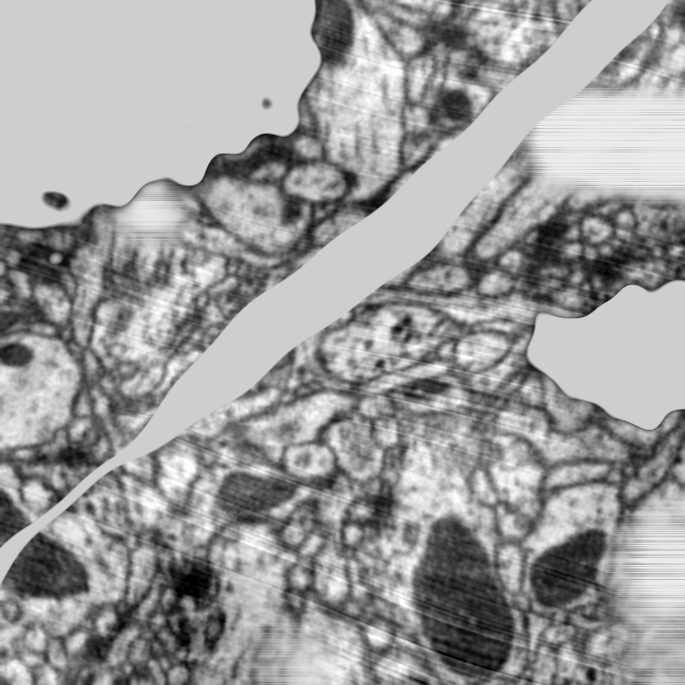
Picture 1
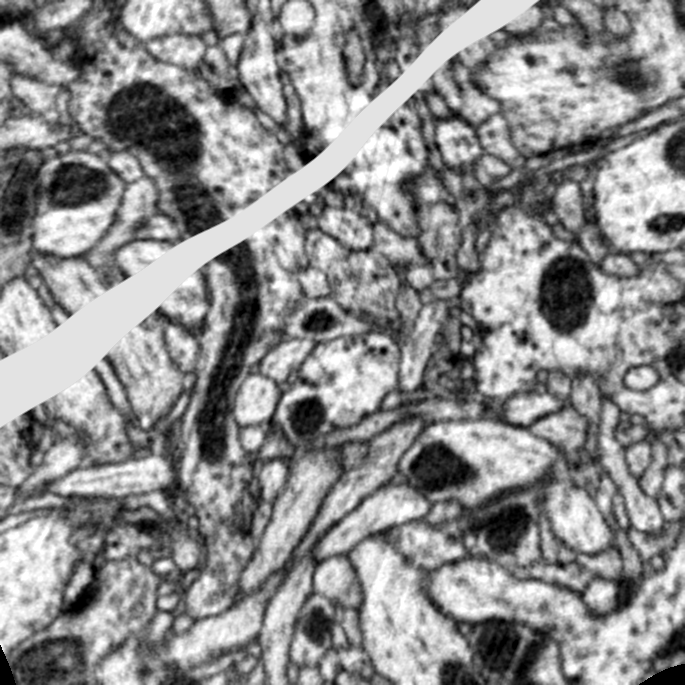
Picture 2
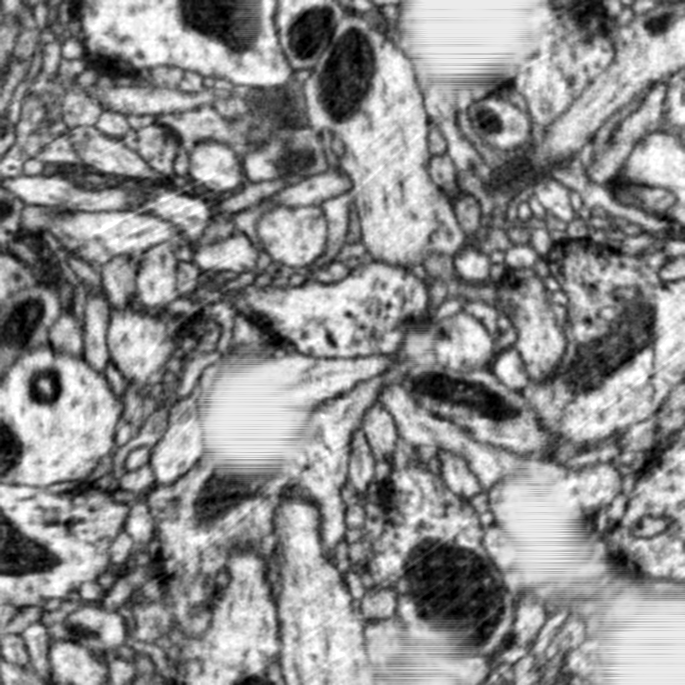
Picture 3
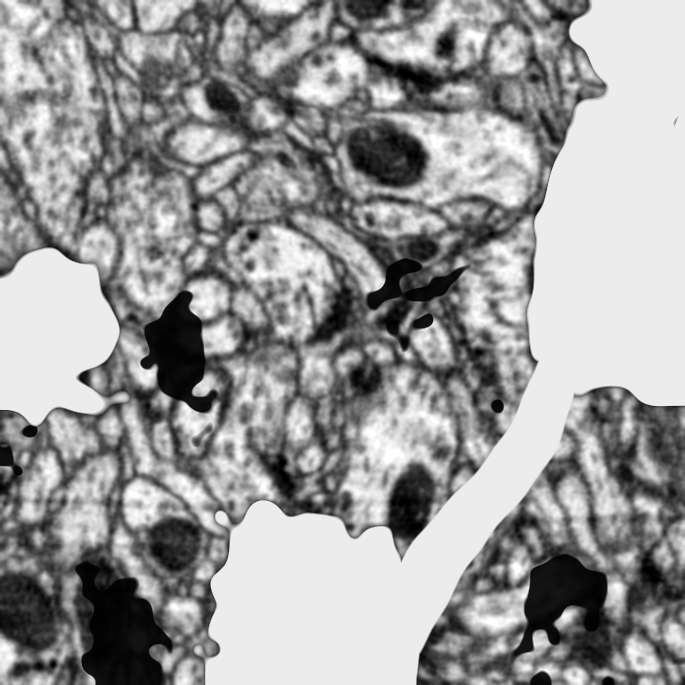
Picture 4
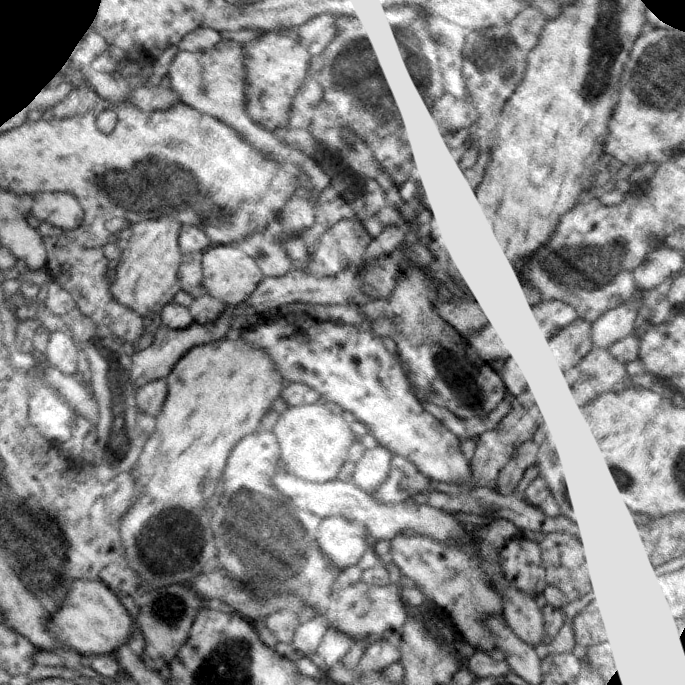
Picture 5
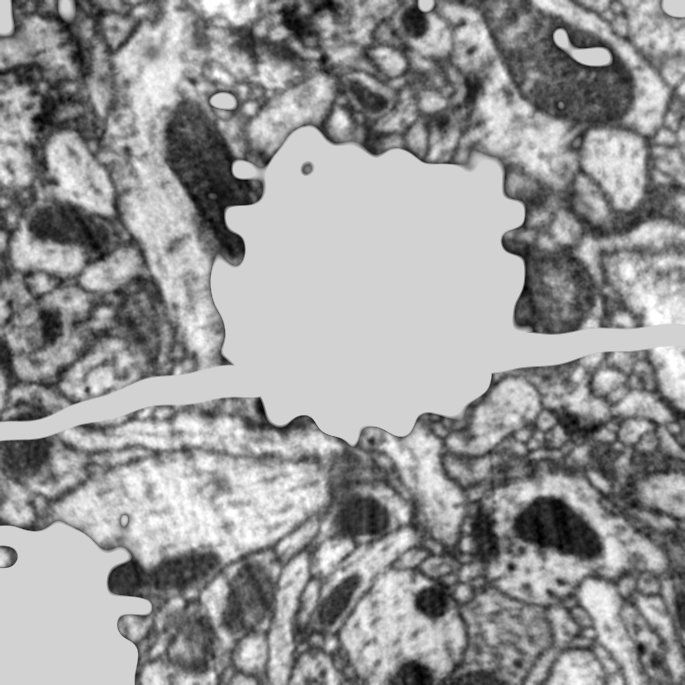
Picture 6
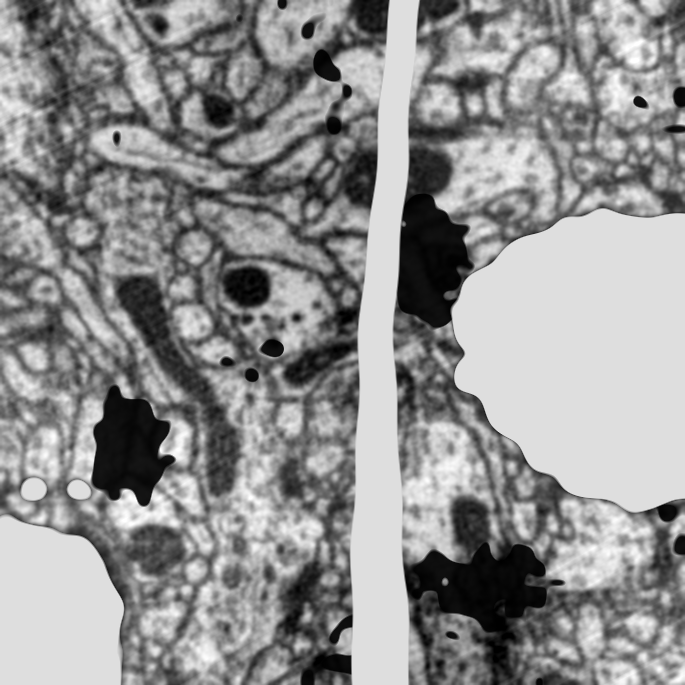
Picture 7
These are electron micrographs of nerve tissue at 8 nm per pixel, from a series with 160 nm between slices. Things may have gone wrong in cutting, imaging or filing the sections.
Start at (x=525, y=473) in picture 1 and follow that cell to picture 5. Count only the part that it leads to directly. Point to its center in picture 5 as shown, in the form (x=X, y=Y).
(x=275, y=63)

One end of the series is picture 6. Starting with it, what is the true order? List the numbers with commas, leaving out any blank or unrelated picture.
6, 5, 3, 1, 2, 7, 4

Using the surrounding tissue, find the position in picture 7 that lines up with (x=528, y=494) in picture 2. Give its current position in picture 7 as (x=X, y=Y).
(x=477, y=146)

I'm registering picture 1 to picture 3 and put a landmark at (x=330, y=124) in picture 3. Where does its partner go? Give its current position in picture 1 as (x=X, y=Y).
(x=313, y=125)

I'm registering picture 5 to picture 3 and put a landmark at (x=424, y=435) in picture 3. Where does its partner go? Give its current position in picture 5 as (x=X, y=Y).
(x=300, y=231)

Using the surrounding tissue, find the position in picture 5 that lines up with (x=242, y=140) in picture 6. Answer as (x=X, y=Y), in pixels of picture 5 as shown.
(x=155, y=235)

